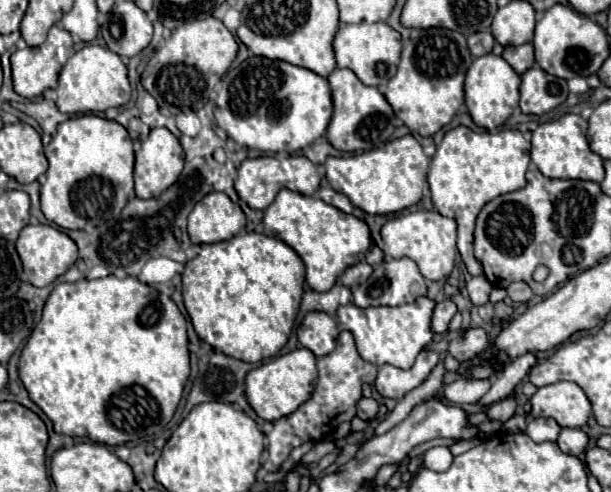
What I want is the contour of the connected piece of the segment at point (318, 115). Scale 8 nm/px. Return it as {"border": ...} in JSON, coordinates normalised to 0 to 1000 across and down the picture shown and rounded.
{"border":[[[391,91],[391,112],[365,152],[352,201],[352,250],[394,299],[437,311],[483,311],[522,283],[542,242],[545,209],[532,157],[463,124],[421,116]]]}

